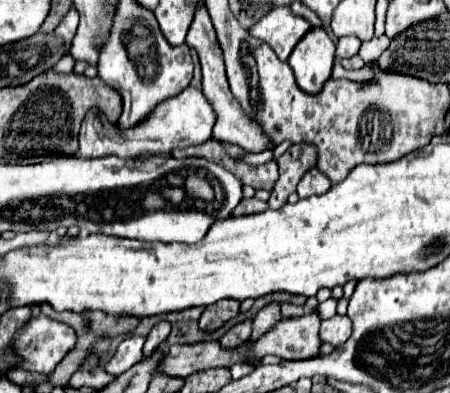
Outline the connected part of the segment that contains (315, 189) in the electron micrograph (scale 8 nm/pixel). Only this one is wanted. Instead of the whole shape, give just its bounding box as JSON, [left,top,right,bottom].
[297,167,331,199]

